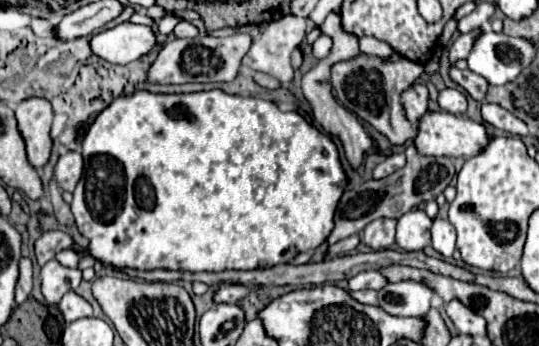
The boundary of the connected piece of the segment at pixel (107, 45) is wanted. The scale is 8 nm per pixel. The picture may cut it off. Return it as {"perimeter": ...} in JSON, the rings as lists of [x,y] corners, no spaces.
{"perimeter":[[[117,24],[115,28],[101,30],[93,34],[89,46],[93,54],[111,62],[111,64],[127,64],[131,60],[147,54],[155,44],[155,36],[149,26],[139,24]]]}

